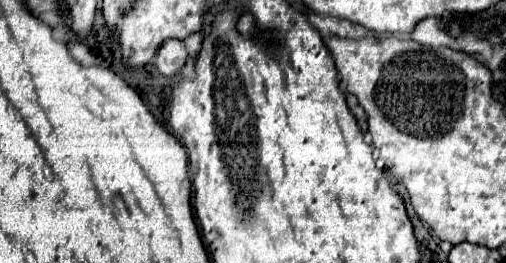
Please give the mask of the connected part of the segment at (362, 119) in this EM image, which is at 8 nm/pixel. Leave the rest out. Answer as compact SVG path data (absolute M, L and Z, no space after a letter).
M347 95L347 103L349 103L349 109L353 111L353 115L357 117L357 123L361 127L361 131L367 133L367 115L365 115L365 111L357 105L357 99L353 95Z

